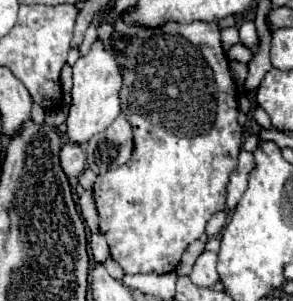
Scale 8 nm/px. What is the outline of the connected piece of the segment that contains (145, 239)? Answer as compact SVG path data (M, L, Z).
M117 18L113 24L99 28L99 38L105 44L113 34L129 36L129 46L121 60L125 70L121 112L133 128L135 150L125 166L99 174L95 180L99 232L111 248L111 258L125 274L167 274L175 272L185 248L205 232L207 220L225 206L225 182L237 166L243 138L237 122L237 84L229 72L215 22L169 22L157 30L145 30L127 26Z

